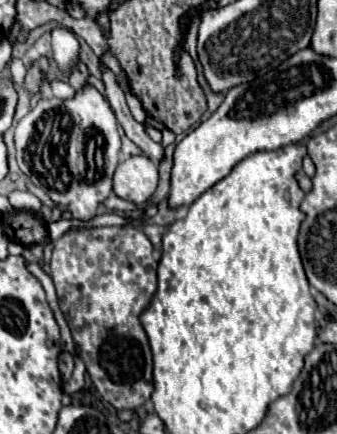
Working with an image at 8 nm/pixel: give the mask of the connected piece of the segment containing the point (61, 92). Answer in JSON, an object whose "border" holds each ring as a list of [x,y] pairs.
{"border":[[[51,81],[51,89],[53,95],[59,99],[73,99],[77,95],[77,91],[67,81]]]}

